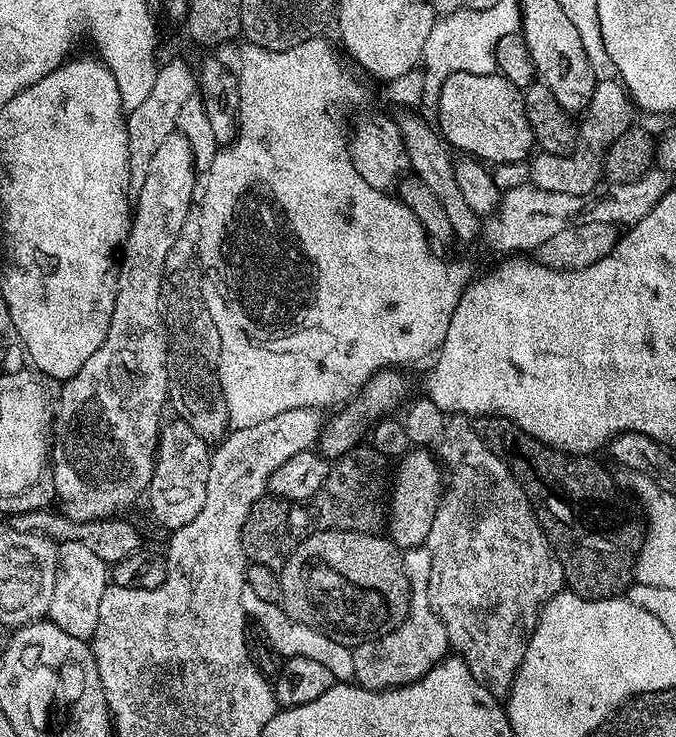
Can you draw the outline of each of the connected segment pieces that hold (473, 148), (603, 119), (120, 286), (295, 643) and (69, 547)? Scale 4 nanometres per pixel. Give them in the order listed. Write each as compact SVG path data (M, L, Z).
M450 74L446 82L442 82L438 98L434 102L438 132L453 149L461 148L461 153L481 162L492 164L516 164L519 160L527 161L534 152L532 127L526 118L524 97L521 89L515 88L508 79L499 74Z
M617 79L597 80L588 106L582 113L584 121L581 119L578 124L578 143L575 150L567 156L555 156L549 152L533 155L530 160L532 187L554 194L587 197L587 192L594 191L596 183L602 180L602 157L605 151L614 141L622 138L622 134L626 134L628 128L633 127L632 112L634 113L634 105Z
M175 131L170 134L170 138L166 138L166 142L162 142L162 146L158 146L158 150L154 153L154 159L150 162L150 170L146 174L146 182L142 182L142 186L135 193L134 196L134 211L132 213L132 219L128 225L128 236L122 242L122 255L118 260L118 275L116 277L116 301L114 302L114 314L110 318L110 330L106 334L106 338L102 342L102 346L98 346L98 350L94 350L94 354L90 354L90 358L86 358L86 362L80 367L76 372L71 373L67 377L68 380L64 384L64 389L60 392L60 412L58 408L58 432L60 428L60 432L64 435L64 445L61 446L60 449L55 449L54 459L51 461L50 469L52 472L52 477L54 478L54 486L56 487L56 500L58 501L59 511L63 512L65 516L69 516L72 520L107 520L109 518L115 517L117 514L123 513L120 512L123 508L128 508L132 503L135 502L136 499L143 497L145 493L148 491L148 483L150 482L150 478L152 477L152 471L154 470L154 466L156 465L156 441L160 439L160 430L162 427L162 419L160 420L160 415L163 414L164 408L166 412L166 405L168 404L168 345L165 340L165 330L164 330L164 311L162 310L162 306L160 305L160 295L162 294L162 282L164 281L164 267L166 266L166 254L170 254L170 250L174 246L174 242L178 237L180 237L181 232L185 231L186 225L184 224L188 220L188 207L193 207L194 204L194 196L192 200L192 191L197 191L198 188L198 180L196 184L196 179L198 179L197 171L196 171L196 163L194 162L194 154L190 150L190 142L186 142L186 138L180 135L179 132Z
M246 586L242 590L242 606L245 617L251 623L253 620L264 631L264 636L268 639L265 640L267 647L271 648L273 652L277 652L281 658L311 658L314 662L326 666L326 670L330 670L330 674L334 674L336 681L355 681L354 654L349 645L334 642L334 638L322 634L320 628L306 626L302 622L294 622L294 618L287 616L279 604L258 598L258 594L254 594L254 590L250 590Z
M66 542L57 547L53 597L47 617L60 630L79 640L89 641L96 633L99 603L110 583L110 570L98 554L78 542Z

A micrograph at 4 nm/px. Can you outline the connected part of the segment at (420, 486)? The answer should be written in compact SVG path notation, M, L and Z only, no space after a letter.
M417 447L399 457L397 464L400 465L397 468L395 465L394 475L390 480L390 507L386 512L386 532L392 543L401 550L419 548L428 539L430 526L434 523L434 514L446 487L442 479L442 468L431 451Z

